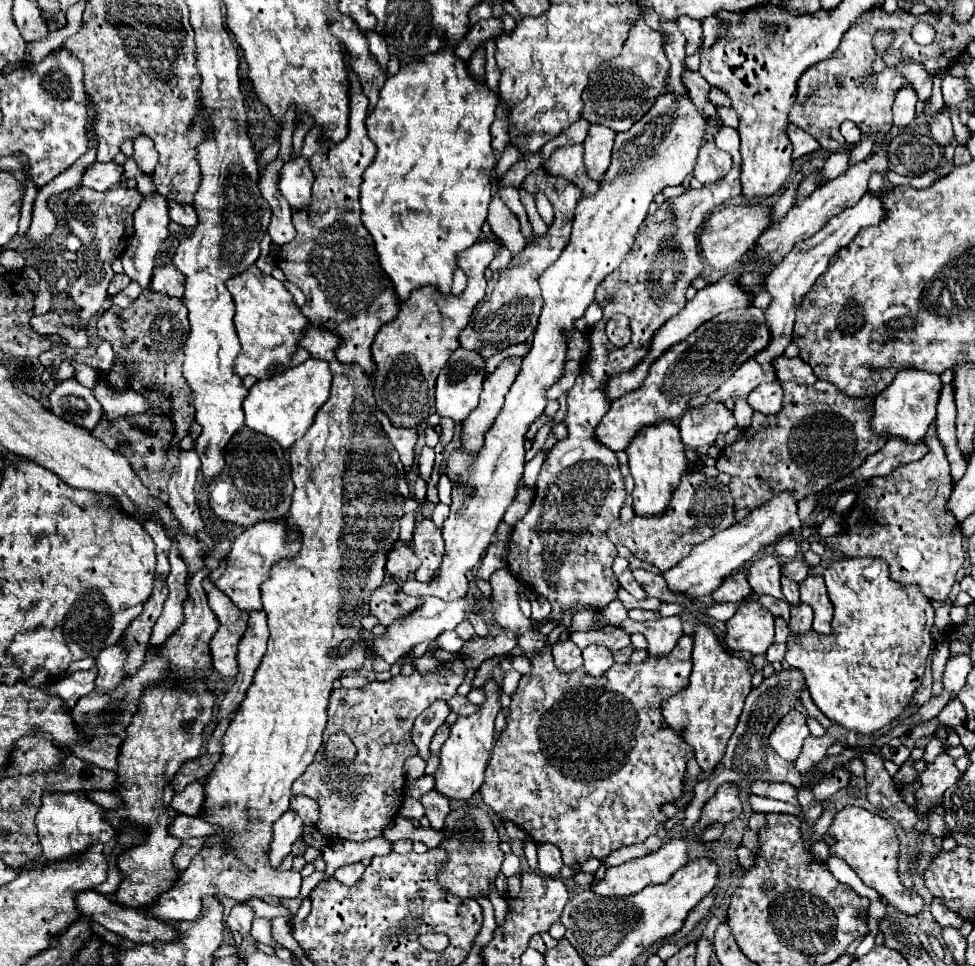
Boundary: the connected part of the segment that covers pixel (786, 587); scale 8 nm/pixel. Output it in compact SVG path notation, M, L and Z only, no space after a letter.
M783 578L781 584L783 584L783 596L785 596L785 600L791 606L799 604L799 584L793 582L793 580L789 580L789 578Z

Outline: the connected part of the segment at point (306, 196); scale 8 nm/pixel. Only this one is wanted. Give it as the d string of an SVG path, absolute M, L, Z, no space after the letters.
M303 156L289 160L279 172L279 192L289 202L289 206L297 212L311 204L311 186L313 174L309 168L309 160Z

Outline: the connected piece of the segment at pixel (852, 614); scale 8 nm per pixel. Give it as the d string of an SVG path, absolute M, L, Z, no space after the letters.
M843 558L843 560L837 560L833 562L827 570L825 570L825 584L827 584L827 590L829 590L829 598L835 606L835 624L833 624L833 634L817 634L817 632L807 632L805 636L799 636L799 638L789 638L787 640L787 654L785 654L785 662L789 666L797 666L805 680L807 680L807 690L815 702L815 706L835 724L843 726L845 730L853 730L853 732L859 732L859 734L871 734L887 724L891 724L899 714L903 714L903 710L911 704L913 700L913 694L915 690L919 688L921 680L923 680L923 672L925 672L925 660L931 652L931 636L929 636L929 630L933 626L933 606L931 602L919 592L917 586L903 586L899 582L893 582L889 578L889 568L883 560L879 558Z

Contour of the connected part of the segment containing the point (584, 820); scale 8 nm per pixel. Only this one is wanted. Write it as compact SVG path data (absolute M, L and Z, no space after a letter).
M499 568L491 574L489 578L489 584L493 588L493 596L491 596L491 606L493 606L493 618L497 620L497 624L501 628L507 628L507 630L513 630L517 636L519 636L519 648L523 648L525 656L529 656L533 660L533 670L531 674L523 676L519 680L519 686L511 698L511 704L509 704L509 710L511 714L507 716L507 730L497 736L495 740L495 748L491 752L491 760L489 760L489 766L487 766L487 772L485 772L485 782L483 786L479 788L481 792L481 798L483 802L497 814L501 816L503 820L511 820L515 822L519 828L523 828L537 844L543 844L543 842L551 842L555 844L561 854L563 854L563 862L567 866L573 866L573 864L583 864L587 862L589 858L605 858L609 856L613 850L621 848L621 846L631 846L631 844L637 844L637 842L643 842L647 836L651 834L657 834L657 826L659 824L665 824L667 816L663 816L659 812L659 806L665 804L665 802L673 802L675 798L681 796L681 780L685 776L685 766L687 762L693 758L693 748L683 742L671 728L667 728L665 722L659 722L663 720L661 718L661 704L665 698L677 694L679 690L683 690L687 684L689 684L689 674L691 674L691 668L693 668L693 660L691 660L691 650L693 650L693 636L681 636L677 646L673 648L673 652L661 660L653 660L653 658L647 658L643 664L639 666L631 666L631 664L615 664L613 668L609 668L609 672L601 678L593 678L589 676L583 668L571 672L571 674L565 674L565 672L559 672L553 664L553 656L551 652L545 648L545 638L547 636L541 636L539 632L535 632L531 628L531 620L527 616L523 616L521 608L519 608L519 582L511 576L511 572L507 568Z

